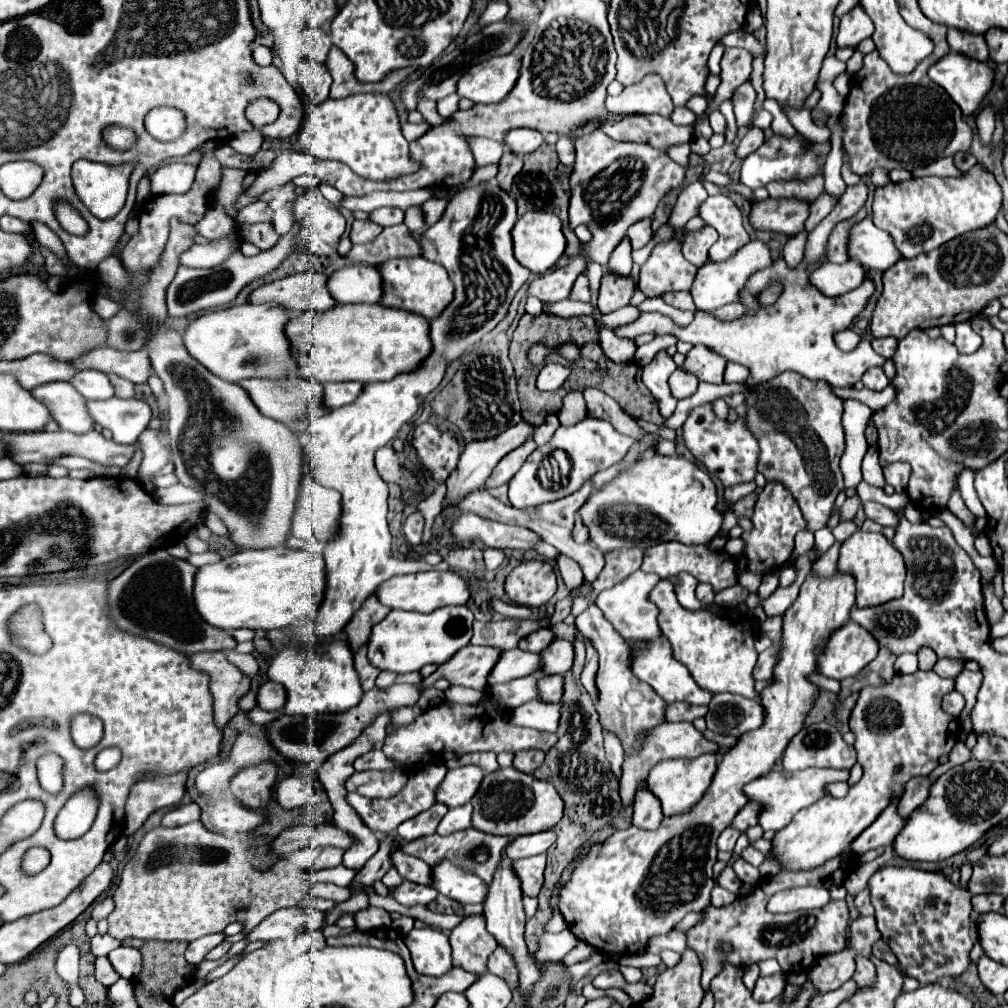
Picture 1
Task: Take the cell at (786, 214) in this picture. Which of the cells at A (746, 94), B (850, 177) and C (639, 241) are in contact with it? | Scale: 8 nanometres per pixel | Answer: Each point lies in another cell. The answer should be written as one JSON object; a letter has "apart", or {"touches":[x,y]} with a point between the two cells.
{"A":"apart","B":"apart","C":"apart"}

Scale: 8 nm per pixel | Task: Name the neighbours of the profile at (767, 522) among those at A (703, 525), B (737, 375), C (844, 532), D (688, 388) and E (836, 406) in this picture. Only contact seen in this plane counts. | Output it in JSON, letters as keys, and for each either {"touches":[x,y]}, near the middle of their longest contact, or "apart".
{"A":"apart","B":"apart","C":"apart","D":"apart","E":{"touches":[794,499]}}

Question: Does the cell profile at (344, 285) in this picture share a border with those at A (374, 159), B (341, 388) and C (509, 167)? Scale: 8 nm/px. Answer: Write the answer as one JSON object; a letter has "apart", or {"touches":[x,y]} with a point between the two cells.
{"A":"apart","B":"apart","C":"apart"}

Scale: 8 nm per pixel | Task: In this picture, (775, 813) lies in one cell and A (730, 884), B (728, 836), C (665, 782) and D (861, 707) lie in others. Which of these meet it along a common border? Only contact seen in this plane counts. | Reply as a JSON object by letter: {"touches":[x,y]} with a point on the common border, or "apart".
{"A":"apart","B":"apart","C":"apart","D":{"touches":[799,811]}}

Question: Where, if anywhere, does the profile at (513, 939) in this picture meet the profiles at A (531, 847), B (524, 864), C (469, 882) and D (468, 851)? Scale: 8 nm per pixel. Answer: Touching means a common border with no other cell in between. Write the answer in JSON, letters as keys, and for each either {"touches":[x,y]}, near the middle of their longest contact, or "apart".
{"A":{"touches":[508,855]},"B":{"touches":[517,878]},"C":{"touches":[486,894]},"D":{"touches":[497,865]}}

